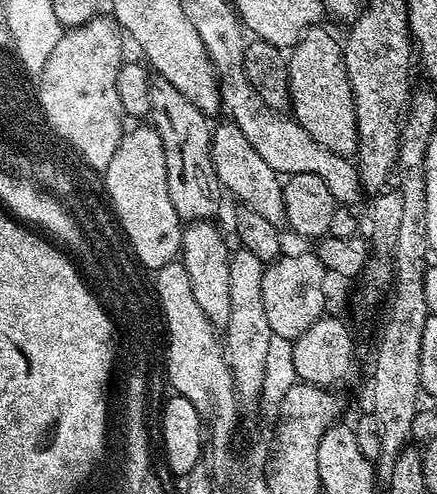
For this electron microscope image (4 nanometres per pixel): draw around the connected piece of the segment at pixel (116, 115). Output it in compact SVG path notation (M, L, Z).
M96 17L85 25L64 30L37 79L39 107L48 125L98 173L106 172L125 134L125 116L117 93L117 75L125 62L124 36L114 18L106 18Z

